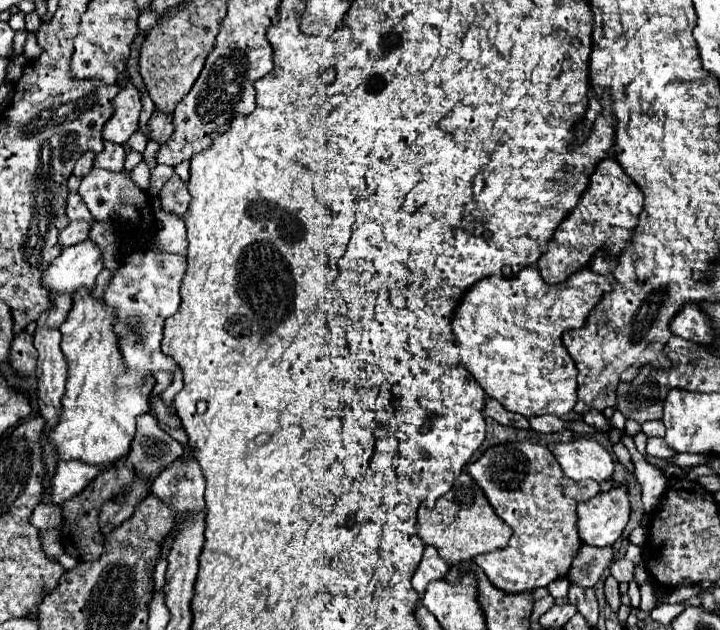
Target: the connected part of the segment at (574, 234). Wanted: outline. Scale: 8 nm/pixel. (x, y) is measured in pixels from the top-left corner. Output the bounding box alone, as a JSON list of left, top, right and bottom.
[538,156,644,284]

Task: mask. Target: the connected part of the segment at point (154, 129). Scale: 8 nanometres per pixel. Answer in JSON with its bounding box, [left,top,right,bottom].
[148,110,174,144]

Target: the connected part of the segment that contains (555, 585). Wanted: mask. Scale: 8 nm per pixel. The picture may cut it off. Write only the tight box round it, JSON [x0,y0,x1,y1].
[546,578,570,600]

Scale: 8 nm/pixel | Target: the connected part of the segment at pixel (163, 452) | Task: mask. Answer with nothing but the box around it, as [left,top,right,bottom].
[126,414,182,476]

